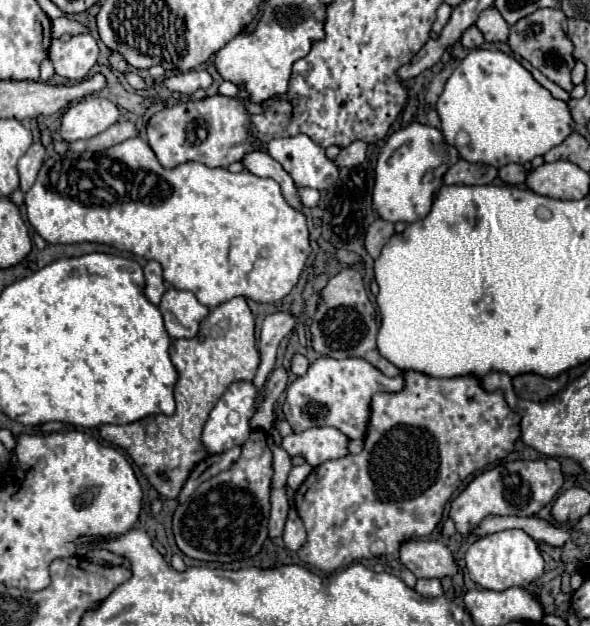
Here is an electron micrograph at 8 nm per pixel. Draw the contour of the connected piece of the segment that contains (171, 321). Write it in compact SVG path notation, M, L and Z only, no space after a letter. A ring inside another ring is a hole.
M168 288L164 292L158 310L170 338L194 338L200 320L208 316L208 308L200 304L192 292L178 288Z

